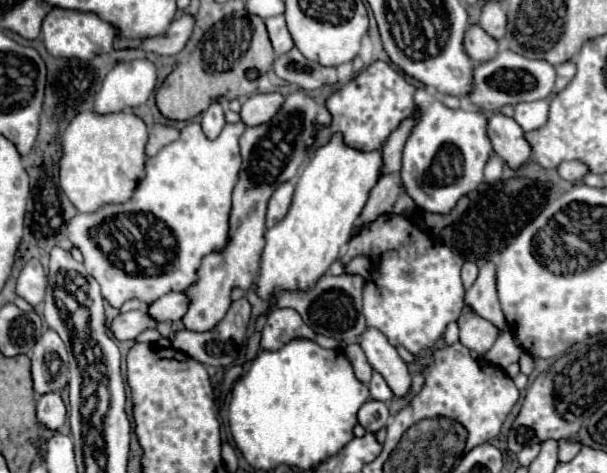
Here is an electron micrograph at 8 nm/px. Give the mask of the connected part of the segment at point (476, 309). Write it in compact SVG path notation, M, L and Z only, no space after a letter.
M484 263L480 267L480 273L470 289L466 289L464 295L464 305L474 313L492 322L500 330L509 330L506 325L504 313L498 305L498 295L496 295L496 285L494 285L494 263Z

